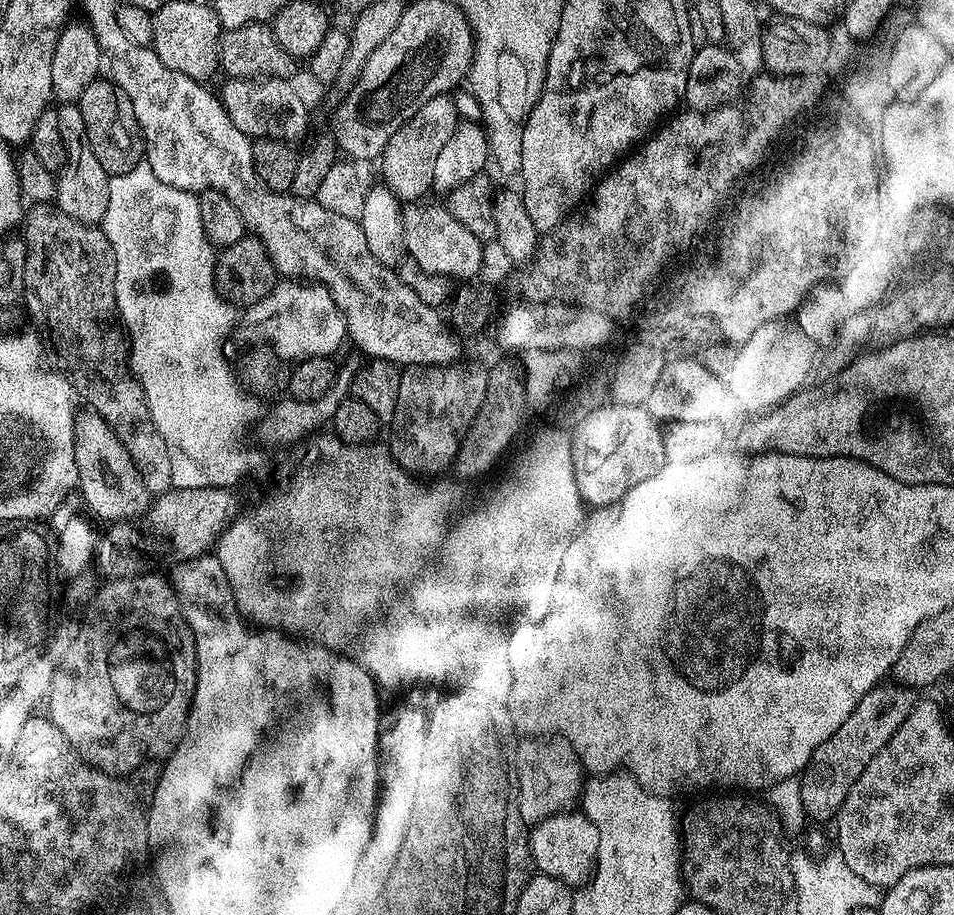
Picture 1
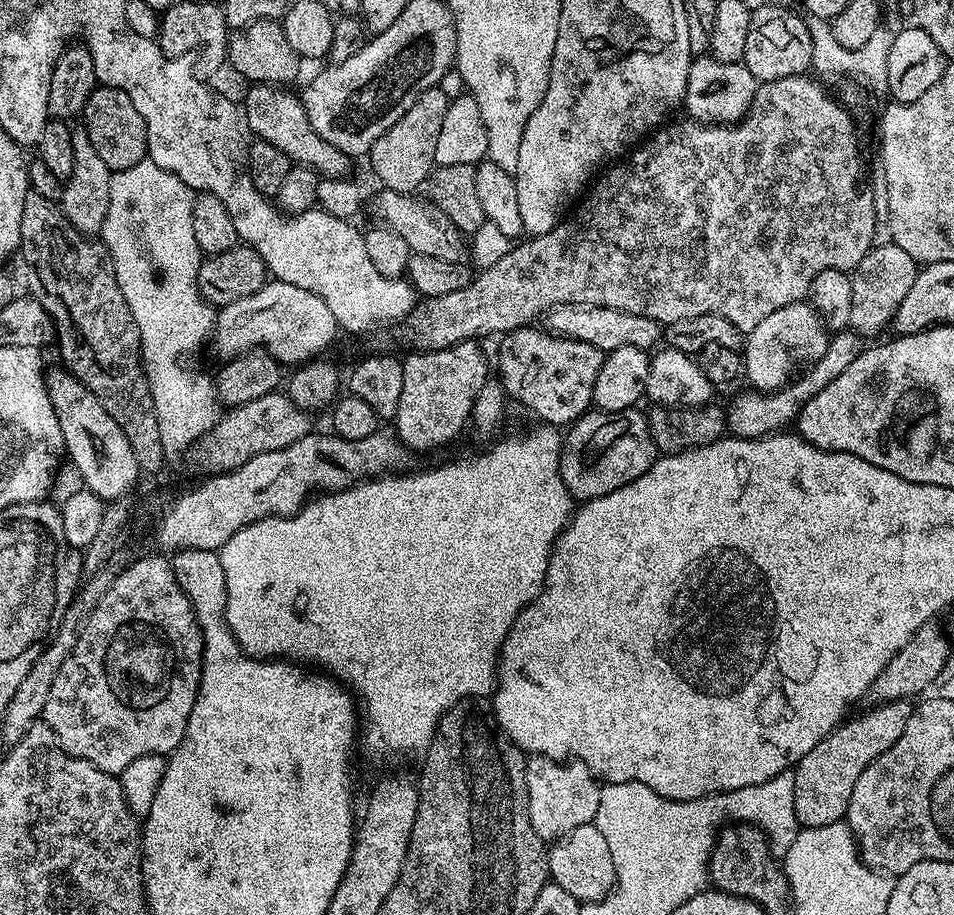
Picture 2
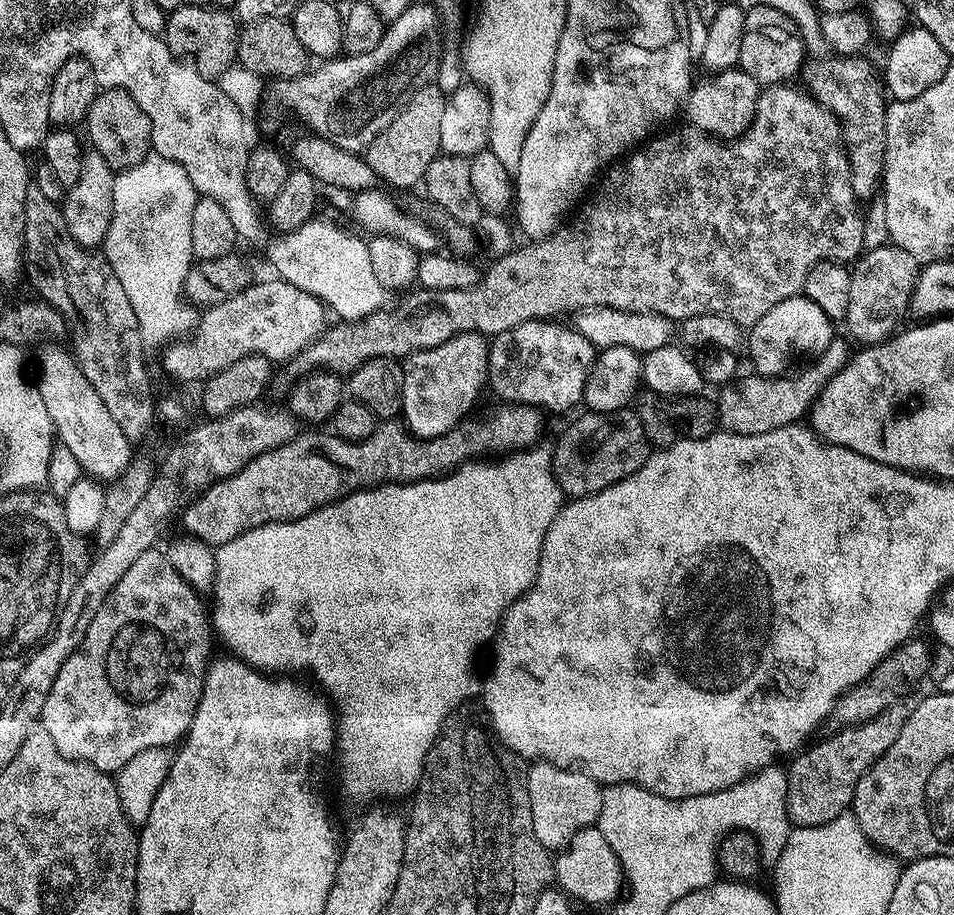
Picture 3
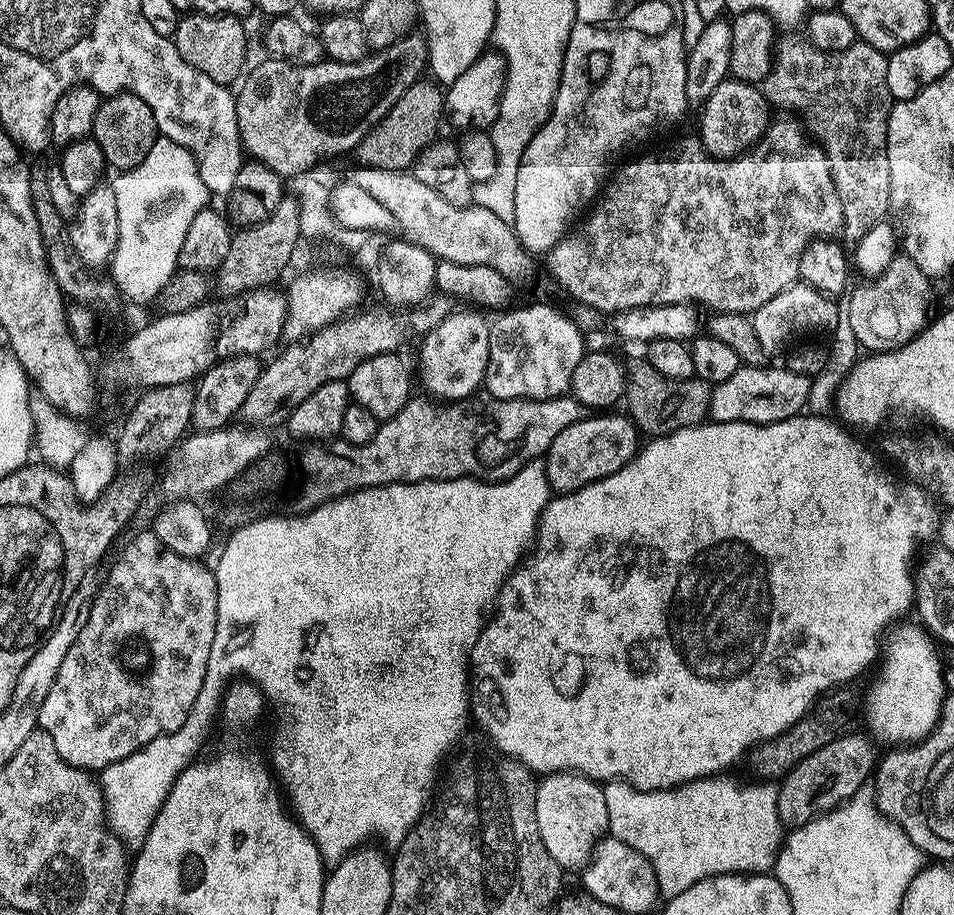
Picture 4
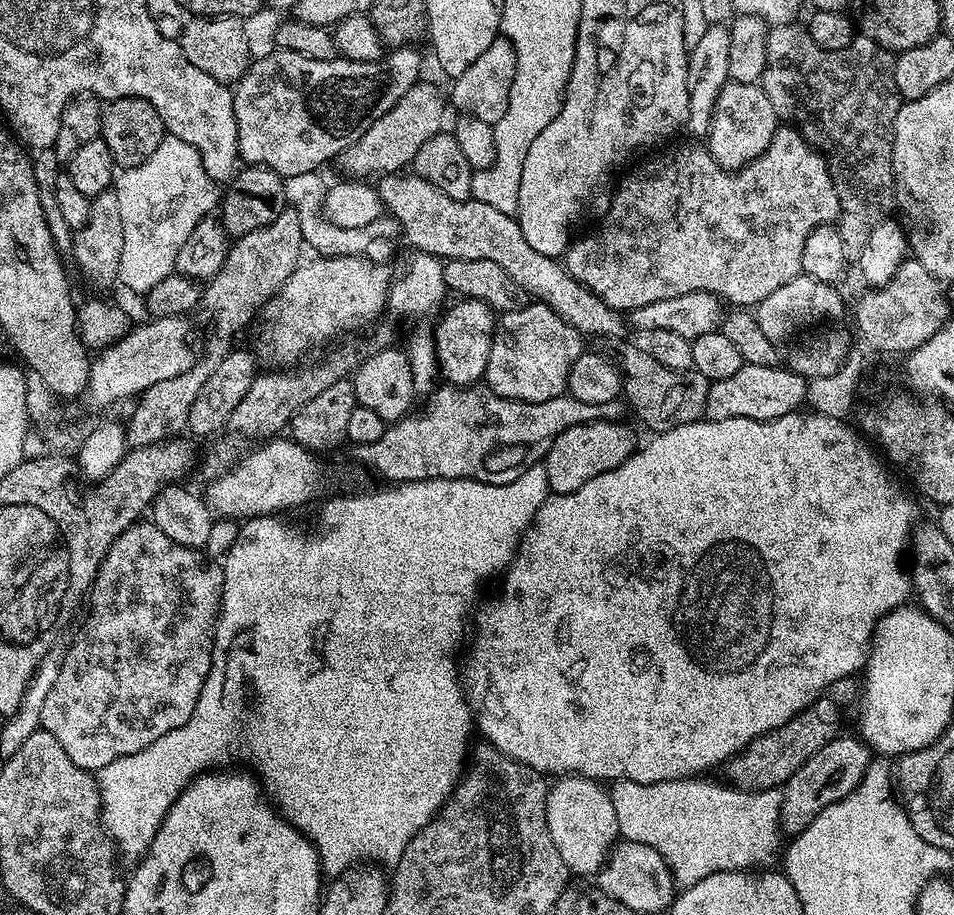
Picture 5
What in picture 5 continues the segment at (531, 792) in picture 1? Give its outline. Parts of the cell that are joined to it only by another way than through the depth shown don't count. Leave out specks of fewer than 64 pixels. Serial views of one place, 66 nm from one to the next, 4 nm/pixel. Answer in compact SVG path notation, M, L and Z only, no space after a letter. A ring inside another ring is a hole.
M569 775L560 778L542 800L542 819L548 836L548 842L552 845L553 852L560 859L561 864L569 873L577 872L580 876L588 876L599 873L607 860L610 849L617 843L618 833L616 830L616 819L614 818L614 806L607 791L604 792L599 783L583 776Z

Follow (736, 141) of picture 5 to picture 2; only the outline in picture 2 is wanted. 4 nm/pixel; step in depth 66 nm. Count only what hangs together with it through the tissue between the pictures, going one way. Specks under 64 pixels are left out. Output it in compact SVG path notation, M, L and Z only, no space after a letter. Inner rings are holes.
M697 55L688 71L683 111L699 124L738 124L752 110L758 82L743 62L718 62L712 55Z

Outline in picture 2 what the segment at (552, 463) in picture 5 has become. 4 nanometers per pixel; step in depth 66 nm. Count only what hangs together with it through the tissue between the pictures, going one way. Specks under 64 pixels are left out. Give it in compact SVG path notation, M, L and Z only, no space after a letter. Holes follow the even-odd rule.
M635 407L627 408L625 412L588 410L567 429L560 450L560 477L573 501L583 502L610 494L650 470L658 458L658 449L648 429L647 415L643 411L636 411L640 410Z

